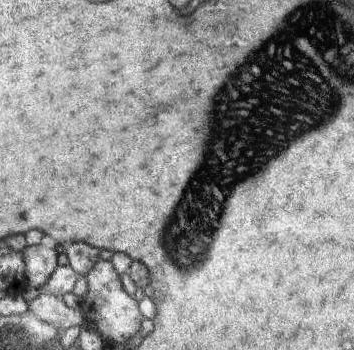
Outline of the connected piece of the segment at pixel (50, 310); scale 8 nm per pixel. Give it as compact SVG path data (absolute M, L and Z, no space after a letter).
M39 294L33 300L26 302L28 311L37 319L54 325L57 329L61 327L88 327L82 312L67 307L62 299L47 295Z

